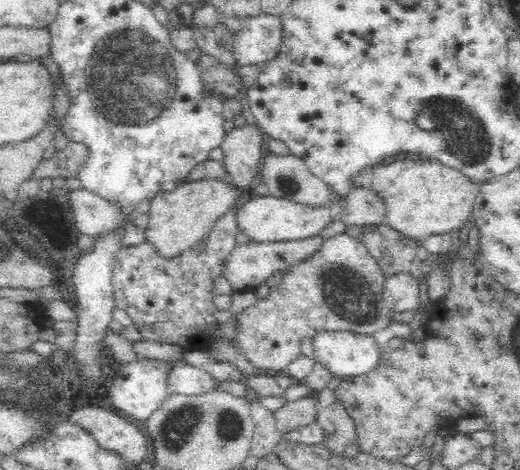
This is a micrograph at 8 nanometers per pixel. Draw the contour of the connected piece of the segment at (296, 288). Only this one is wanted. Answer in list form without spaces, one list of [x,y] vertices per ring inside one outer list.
[[[346,234],[325,239],[325,245],[313,257],[291,267],[287,275],[282,275],[282,281],[269,289],[267,298],[259,296],[258,303],[249,311],[235,316],[238,324],[242,325],[238,329],[238,344],[242,346],[242,354],[258,372],[281,374],[301,353],[301,341],[312,339],[315,333],[346,331],[371,336],[385,327],[393,327],[391,317],[395,313],[382,301],[384,279],[375,259],[359,241]]]

